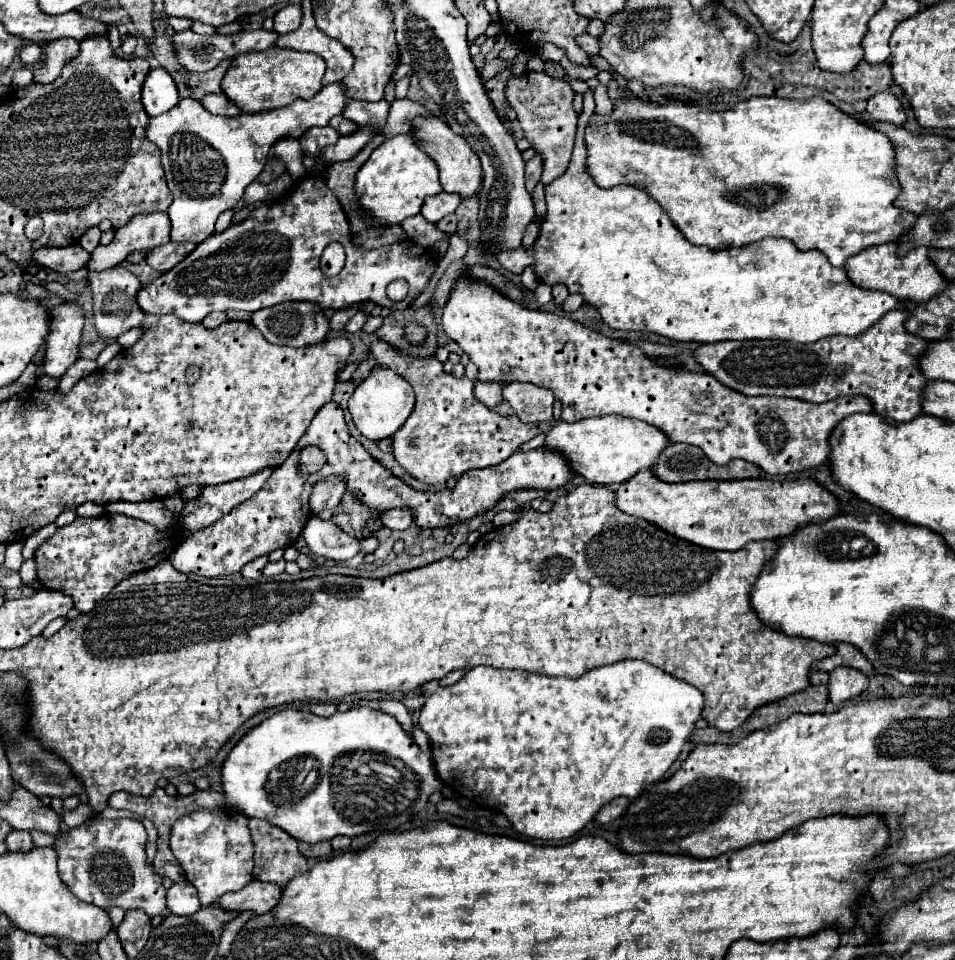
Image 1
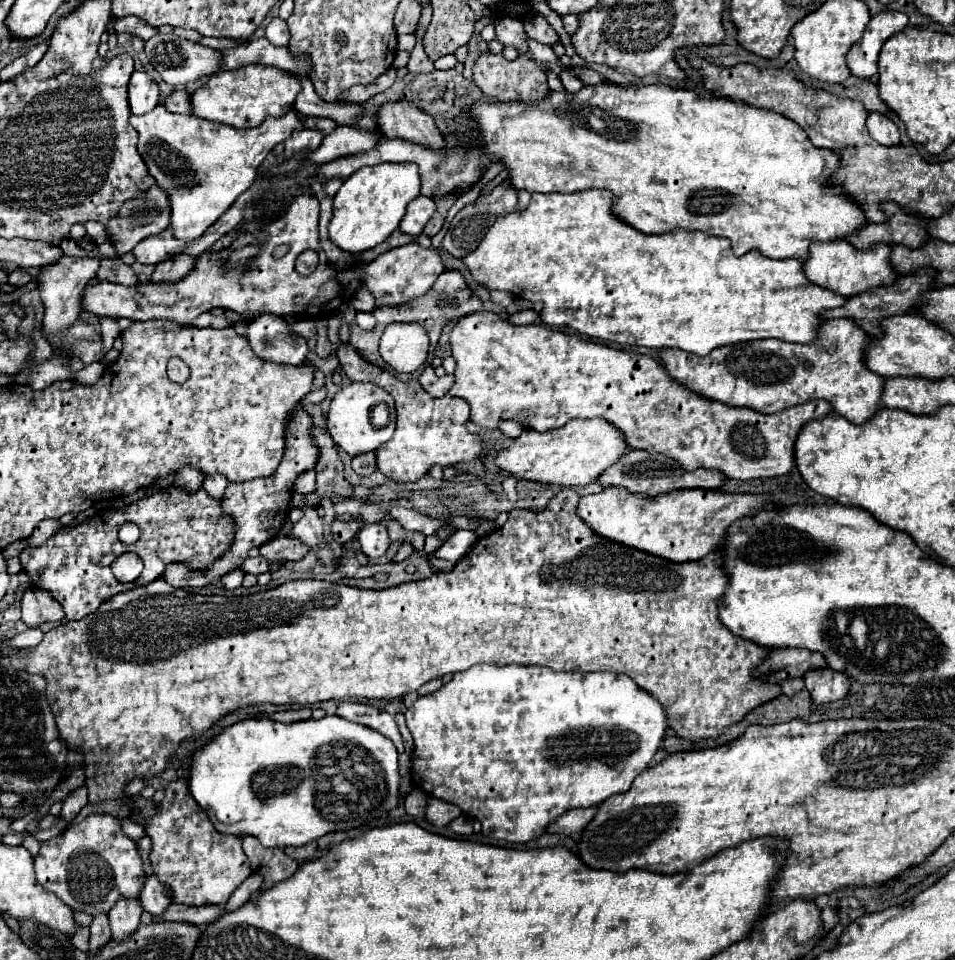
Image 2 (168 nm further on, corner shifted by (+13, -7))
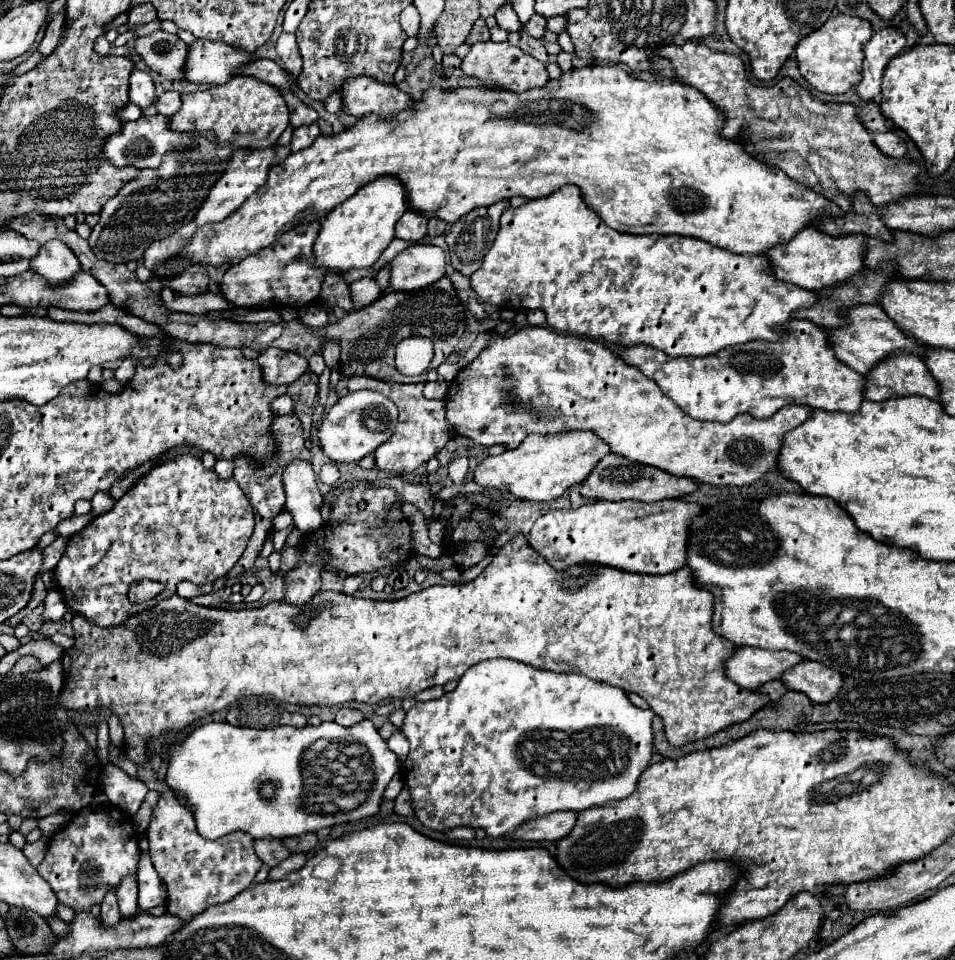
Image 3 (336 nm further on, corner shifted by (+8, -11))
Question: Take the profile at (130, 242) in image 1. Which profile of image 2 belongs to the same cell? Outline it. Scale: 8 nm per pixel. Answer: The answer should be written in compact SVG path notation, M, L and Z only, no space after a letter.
M62 256L60 260L40 268L40 274L36 278L38 290L40 290L40 298L44 302L44 320L42 326L48 334L58 334L62 330L68 330L78 314L80 314L80 298L82 298L82 290L86 288L86 284L96 276L100 268L100 260L98 258L72 258L72 256Z

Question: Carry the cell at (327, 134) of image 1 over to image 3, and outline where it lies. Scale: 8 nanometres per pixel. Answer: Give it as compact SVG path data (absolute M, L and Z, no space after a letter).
M317 124L295 128L293 140L291 140L291 150L293 150L293 152L299 152L299 150L311 146L319 134L321 134L321 132L319 132L319 126L317 126Z

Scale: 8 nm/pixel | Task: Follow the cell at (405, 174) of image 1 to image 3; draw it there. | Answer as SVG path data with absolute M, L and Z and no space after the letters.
M381 176L375 178L375 182L365 184L365 188L359 188L355 196L347 198L325 216L313 248L317 266L339 272L373 266L395 238L395 224L407 208L407 192L403 192L403 184L399 184L393 176Z

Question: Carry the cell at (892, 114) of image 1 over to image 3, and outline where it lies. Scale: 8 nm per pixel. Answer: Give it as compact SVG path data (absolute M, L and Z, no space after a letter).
M879 132L873 136L877 148L893 158L901 158L905 156L905 142L895 134L895 132Z

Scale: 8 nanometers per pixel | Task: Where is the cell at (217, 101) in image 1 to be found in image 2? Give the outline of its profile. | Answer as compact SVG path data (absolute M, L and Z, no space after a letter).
M174 90L172 94L166 96L164 106L166 106L170 112L176 112L176 114L188 114L188 110L190 110L188 92L184 92L184 90Z

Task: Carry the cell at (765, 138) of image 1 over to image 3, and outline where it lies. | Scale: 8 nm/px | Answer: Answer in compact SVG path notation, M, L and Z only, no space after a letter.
M587 66L587 68L581 68L581 70L573 70L569 74L563 74L559 80L547 82L543 88L531 88L523 94L513 94L513 92L499 90L499 88L497 90L487 90L487 88L457 88L457 90L429 88L425 92L425 100L415 102L413 112L409 112L409 110L401 112L393 120L383 120L375 114L369 114L369 116L361 118L355 126L351 126L351 128L347 128L339 134L333 134L333 136L319 136L319 140L315 140L309 148L305 148L301 152L291 152L287 156L287 160L283 160L281 164L273 164L271 170L269 170L269 178L267 178L265 186L257 188L255 194L251 194L243 202L243 206L239 210L235 210L227 220L223 220L219 224L209 224L209 226L199 228L179 256L187 262L199 262L199 264L215 264L215 266L237 264L239 260L243 260L251 254L257 254L259 250L271 246L275 236L283 234L285 230L289 230L289 228L293 228L301 222L307 222L311 218L319 218L319 216L329 214L337 204L341 204L343 200L353 196L355 190L359 190L367 182L375 180L377 176L385 176L385 174L393 174L393 176L403 180L411 208L423 212L425 216L437 216L437 218L441 218L445 222L451 222L451 224L457 222L463 214L467 214L467 212L471 212L473 208L479 208L479 206L491 206L499 200L509 200L513 196L543 198L547 194L557 192L561 186L575 184L583 190L585 202L591 204L591 208L599 212L603 222L617 232L693 236L693 238L705 240L713 246L725 248L725 250L735 252L735 254L755 254L755 256L763 256L771 248L789 244L791 236L795 236L799 230L803 230L807 226L815 226L817 220L823 218L823 216L843 216L845 214L835 202L827 200L825 196L821 196L813 190L805 190L801 184L797 184L793 178L789 178L779 168L767 166L765 162L751 156L745 150L745 146L747 146L745 134L739 134L735 138L725 138L721 134L725 122L727 122L727 114L719 106L709 102L699 90L695 90L687 84L681 84L681 82L669 82L669 84L651 82L649 84L649 82L643 82L635 76L629 76L625 70L615 68L615 66Z

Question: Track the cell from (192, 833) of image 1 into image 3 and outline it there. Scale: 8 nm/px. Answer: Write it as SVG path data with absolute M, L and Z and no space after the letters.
M163 792L147 830L151 848L151 862L159 878L167 886L167 912L183 918L185 922L205 912L209 906L221 904L247 890L263 862L255 856L253 838L245 832L231 832L221 840L207 840L195 828L195 816L181 804L175 794Z

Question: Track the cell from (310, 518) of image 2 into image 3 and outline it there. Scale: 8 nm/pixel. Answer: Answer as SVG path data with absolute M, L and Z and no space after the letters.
M295 460L283 474L283 486L287 494L285 510L293 516L295 526L303 534L311 534L323 526L321 506L323 496L317 488L313 466L305 460Z

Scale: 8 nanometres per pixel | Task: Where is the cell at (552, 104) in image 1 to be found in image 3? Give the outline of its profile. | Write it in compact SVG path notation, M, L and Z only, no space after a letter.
M477 42L471 46L469 54L463 58L463 64L461 64L461 70L467 74L467 76L473 76L485 84L491 84L495 88L501 88L501 90L509 90L509 92L527 92L531 88L539 88L543 84L549 82L549 76L547 76L547 68L543 62L535 60L533 56L525 54L521 48L517 46L509 46L507 42L501 42L501 44L495 44L495 42Z

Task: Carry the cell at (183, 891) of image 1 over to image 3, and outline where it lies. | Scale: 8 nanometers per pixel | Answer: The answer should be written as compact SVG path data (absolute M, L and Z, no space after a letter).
M141 856L139 860L139 872L137 872L137 882L139 882L139 908L141 910L151 910L155 906L163 906L167 898L167 888L157 876L149 856Z

